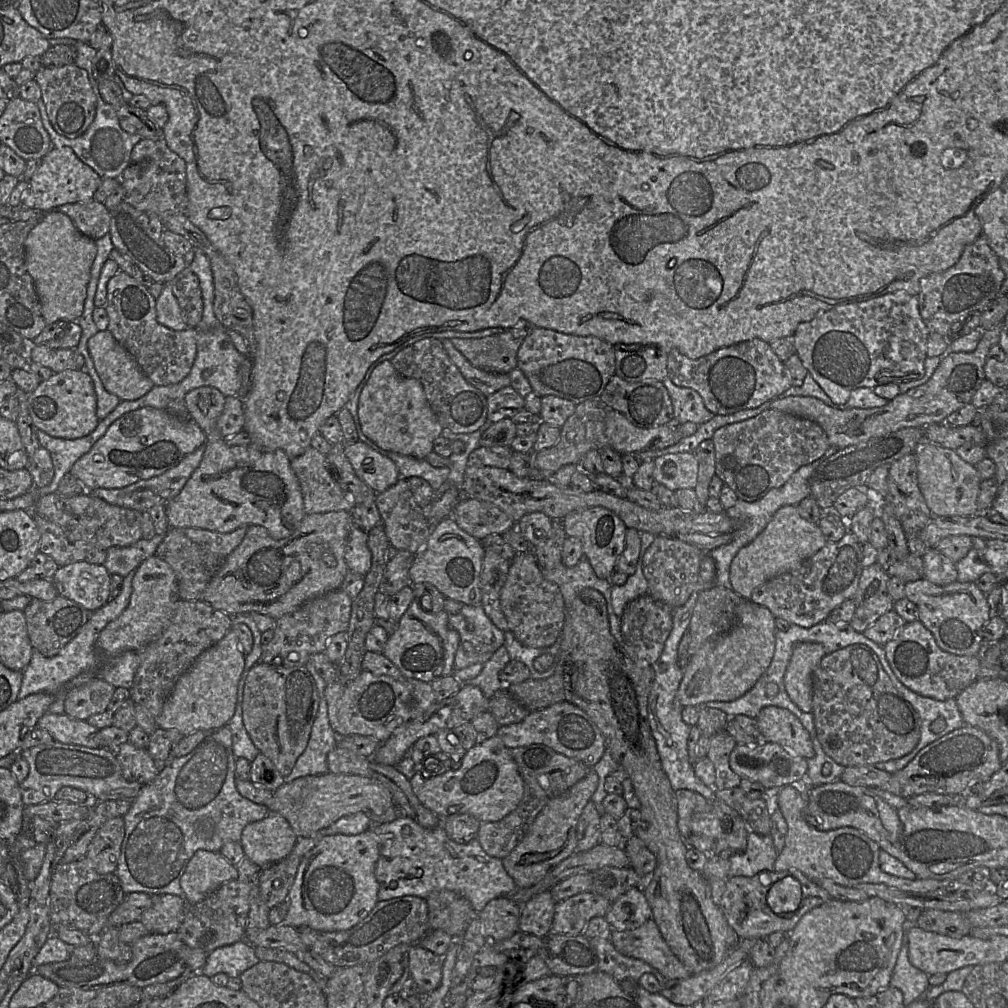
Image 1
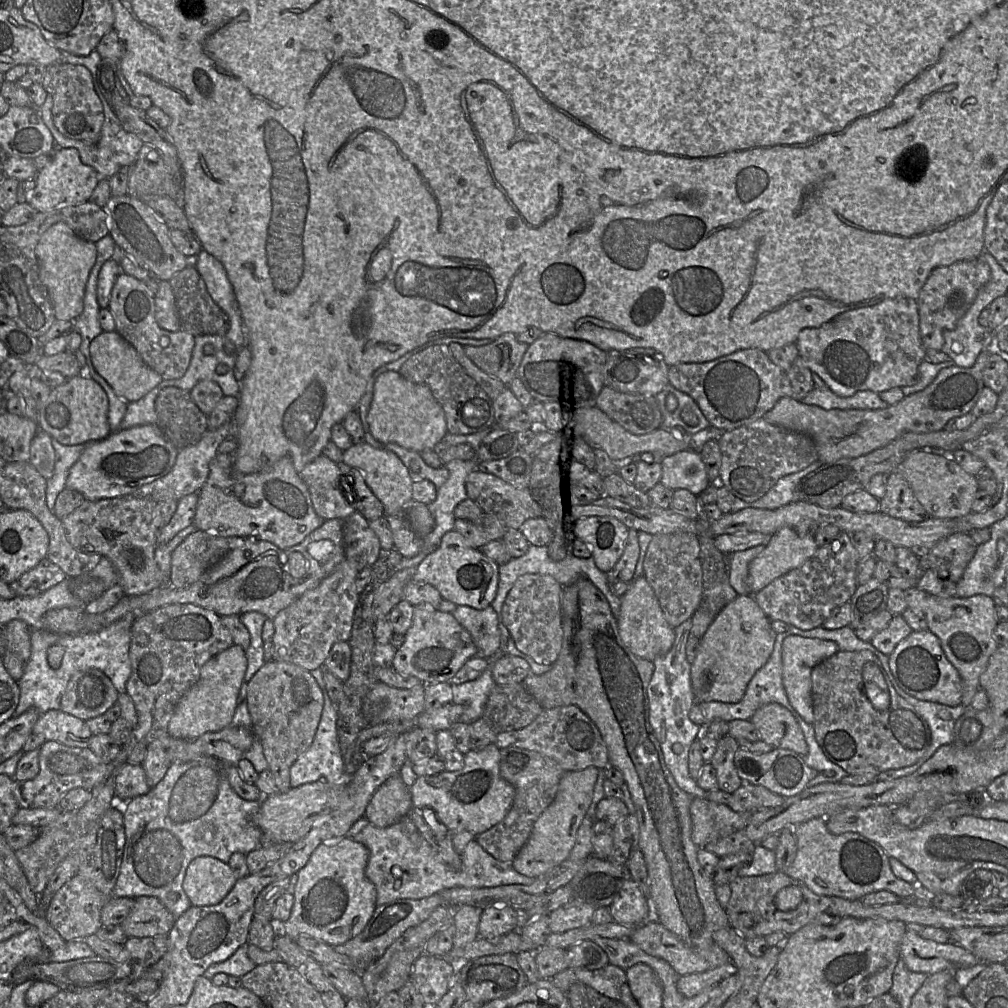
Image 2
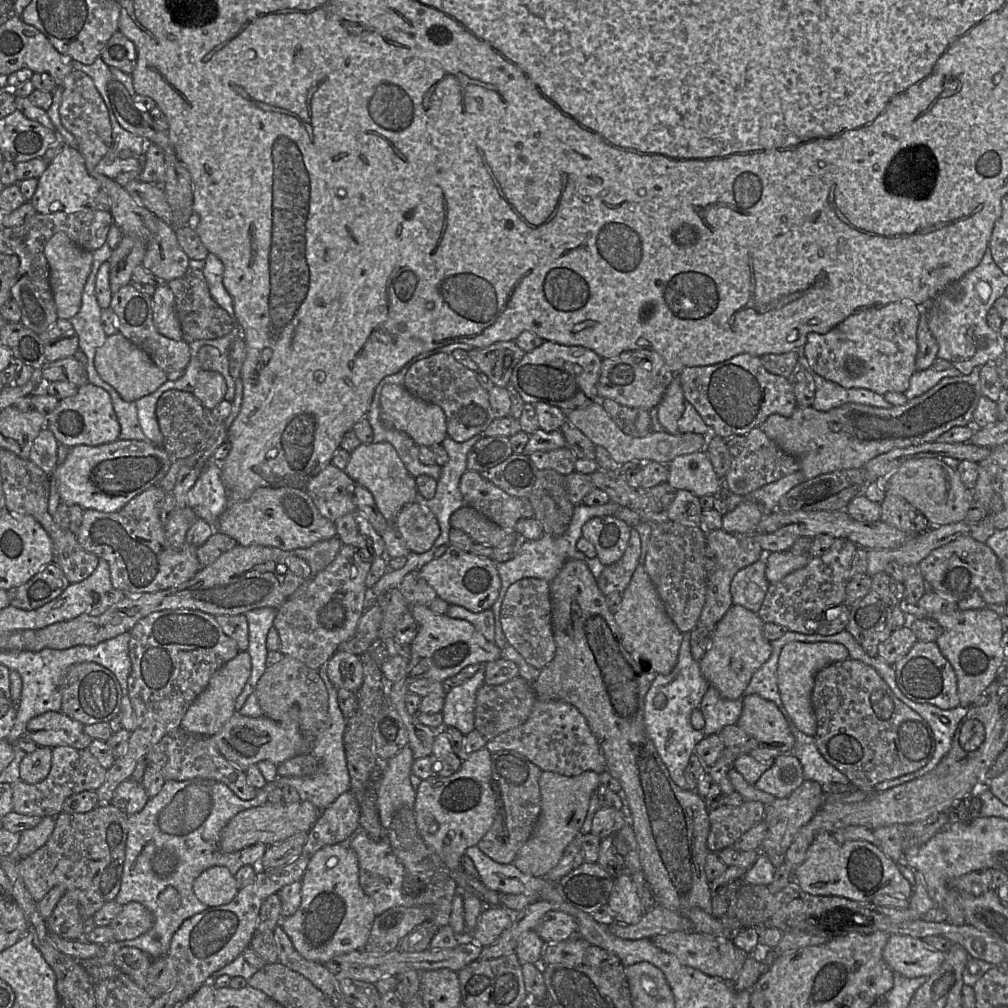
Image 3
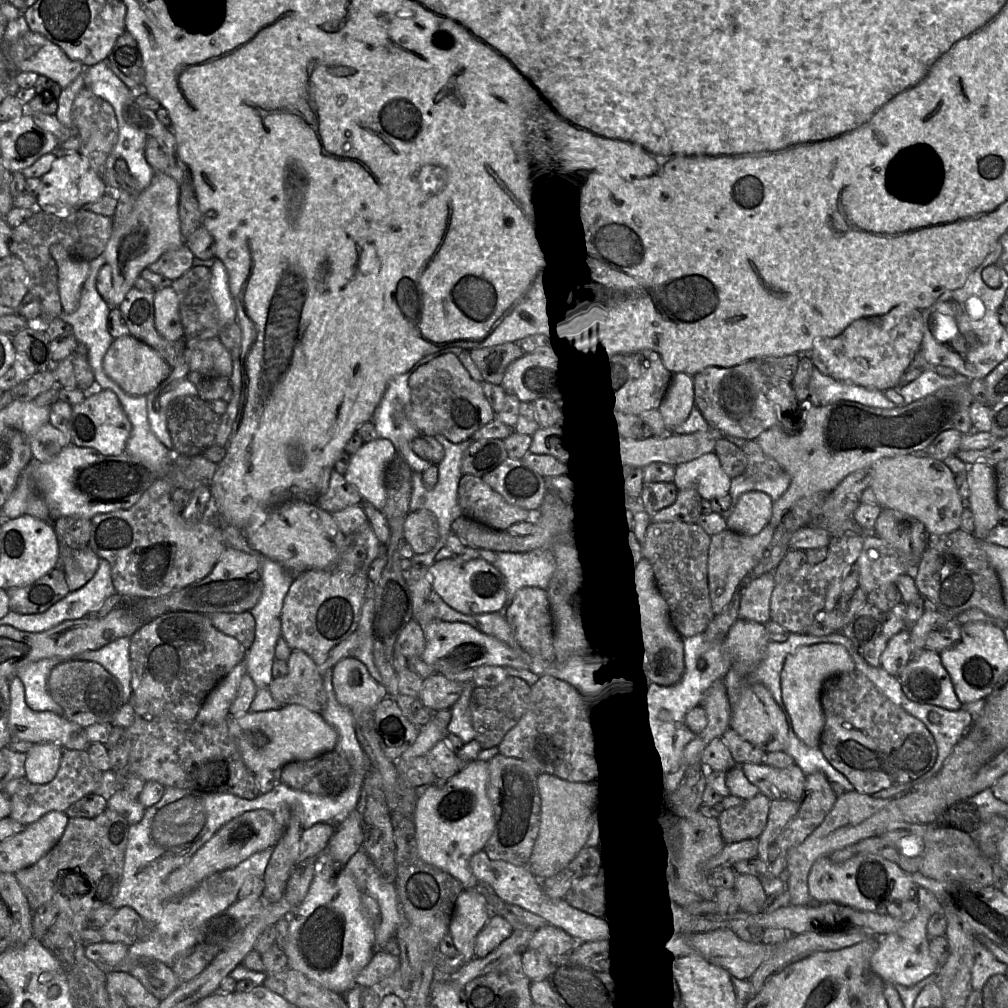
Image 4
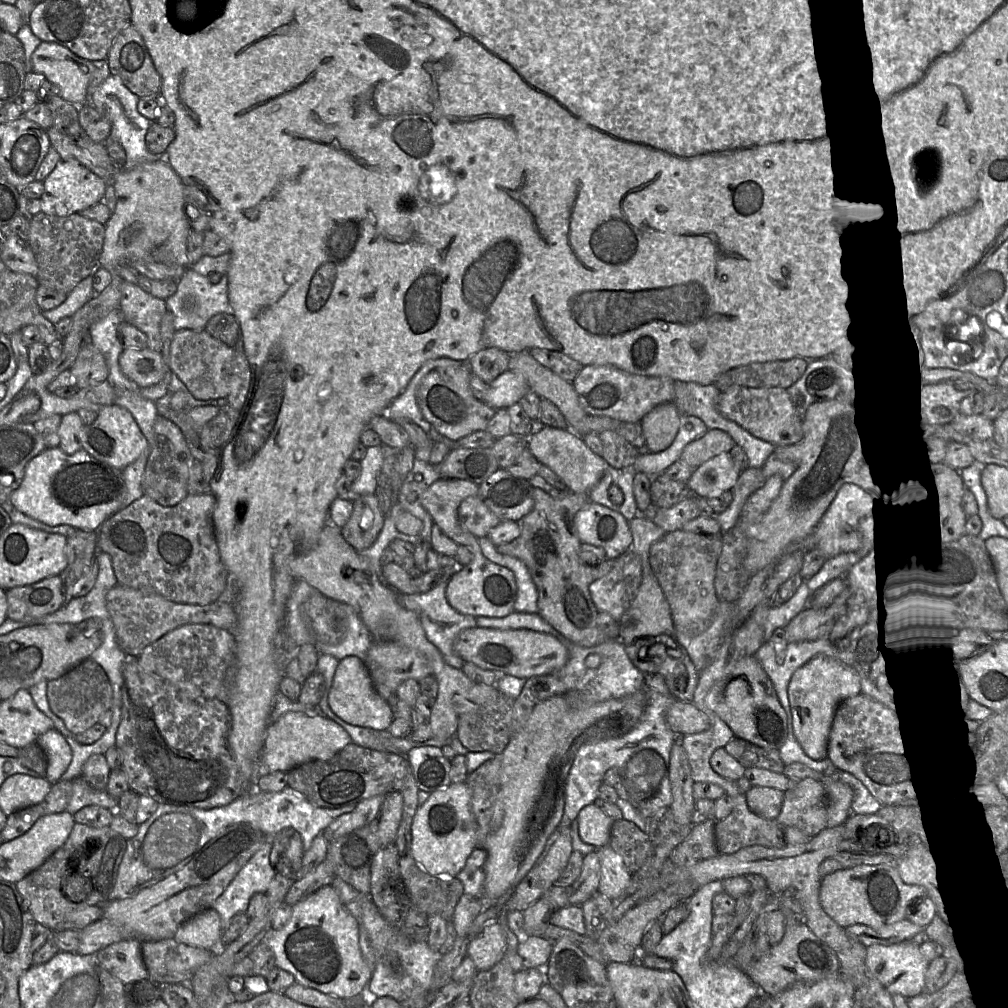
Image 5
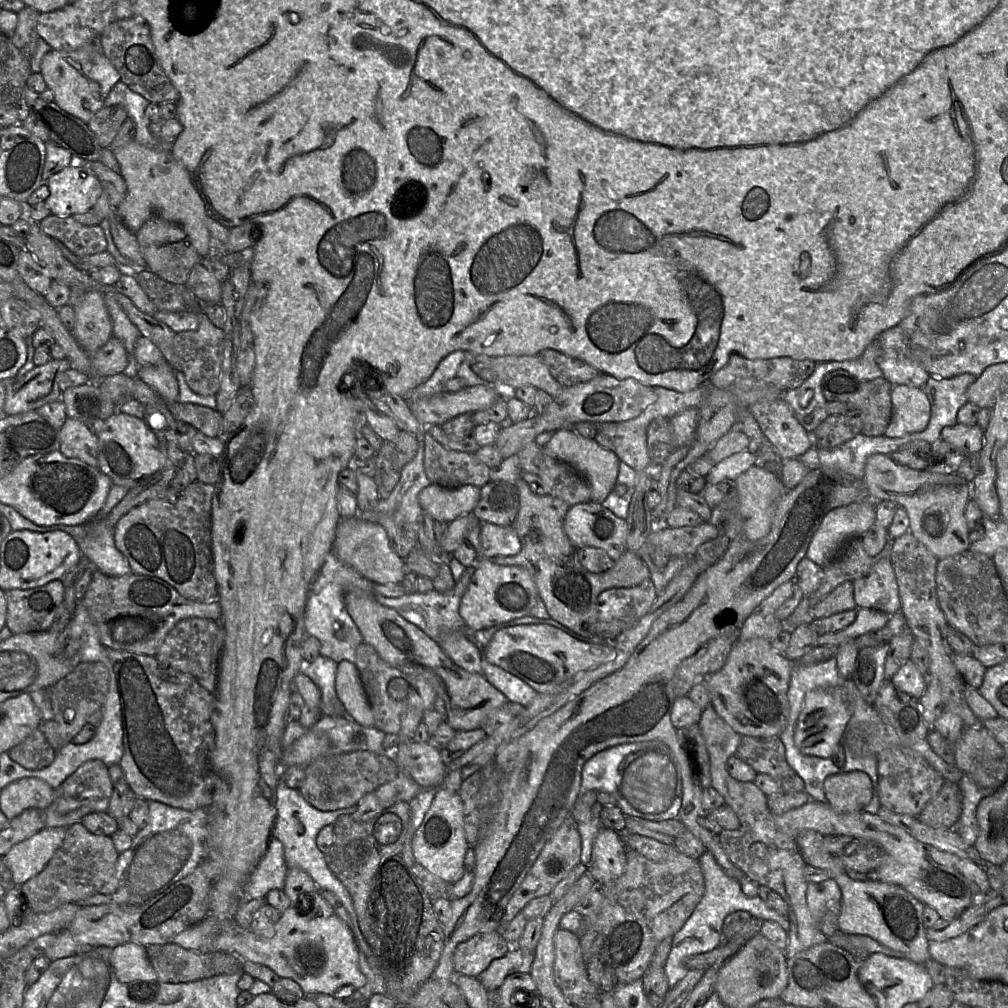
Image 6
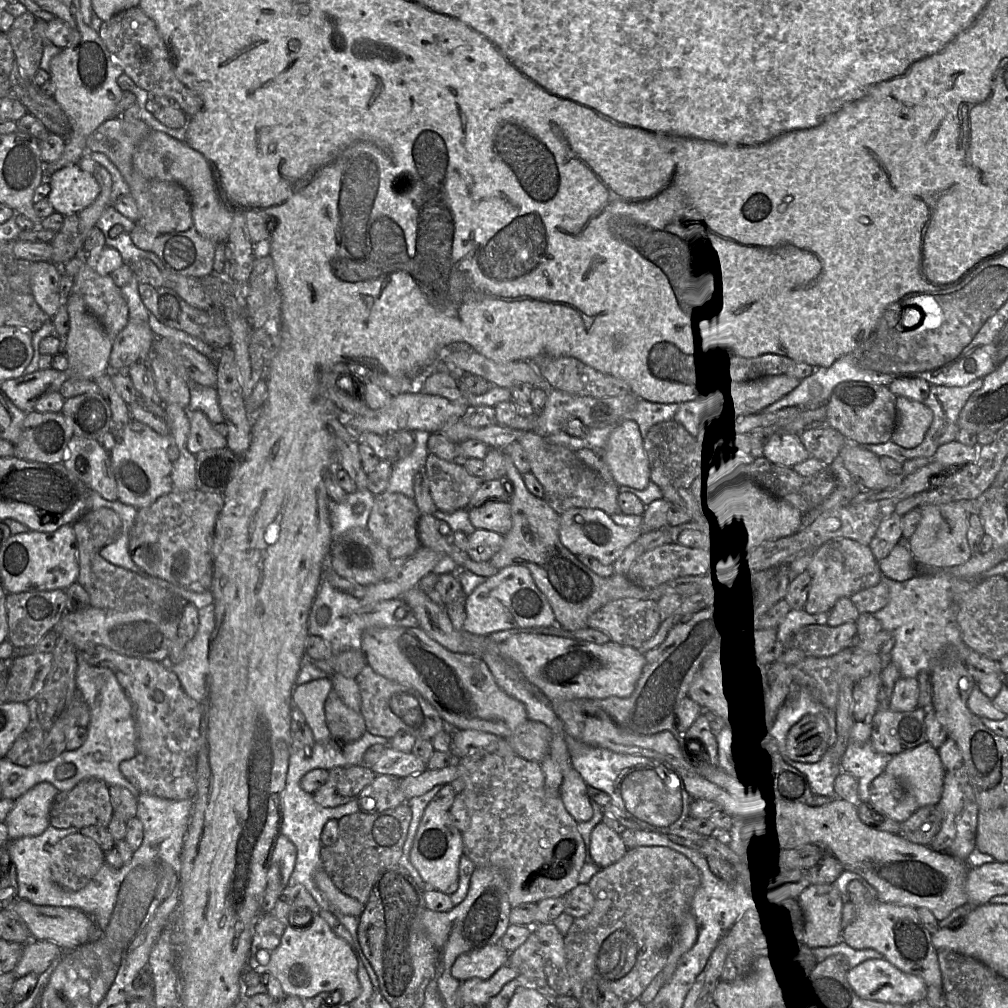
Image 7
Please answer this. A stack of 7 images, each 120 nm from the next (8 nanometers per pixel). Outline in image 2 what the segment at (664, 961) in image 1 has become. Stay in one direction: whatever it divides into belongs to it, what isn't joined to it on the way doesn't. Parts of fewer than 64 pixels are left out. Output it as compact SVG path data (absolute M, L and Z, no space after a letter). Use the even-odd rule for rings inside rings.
M647 920L636 926L629 940L648 955L668 962L680 976L705 972L731 962L728 954L717 944L714 943L707 949L693 949L656 920Z

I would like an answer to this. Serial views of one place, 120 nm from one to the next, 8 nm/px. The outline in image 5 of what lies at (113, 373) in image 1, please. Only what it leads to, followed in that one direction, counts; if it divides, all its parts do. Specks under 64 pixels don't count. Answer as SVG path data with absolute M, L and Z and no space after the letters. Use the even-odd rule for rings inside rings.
M124 348L119 365L123 374L140 388L159 383L167 371L161 353L149 348Z

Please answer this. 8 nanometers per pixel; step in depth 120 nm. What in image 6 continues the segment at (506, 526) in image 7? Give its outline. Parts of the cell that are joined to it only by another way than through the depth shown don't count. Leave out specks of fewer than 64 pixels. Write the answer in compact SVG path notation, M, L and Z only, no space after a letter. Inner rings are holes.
M489 481L482 488L472 513L482 522L513 526L519 510L516 485L505 481Z

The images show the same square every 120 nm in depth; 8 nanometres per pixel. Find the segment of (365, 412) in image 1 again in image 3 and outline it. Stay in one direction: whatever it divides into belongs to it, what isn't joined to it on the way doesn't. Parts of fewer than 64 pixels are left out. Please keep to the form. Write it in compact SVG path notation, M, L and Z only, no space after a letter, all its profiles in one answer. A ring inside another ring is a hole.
M387 384L382 388L380 418L387 427L408 434L418 446L432 447L447 437L446 416L442 408L413 396L402 385Z

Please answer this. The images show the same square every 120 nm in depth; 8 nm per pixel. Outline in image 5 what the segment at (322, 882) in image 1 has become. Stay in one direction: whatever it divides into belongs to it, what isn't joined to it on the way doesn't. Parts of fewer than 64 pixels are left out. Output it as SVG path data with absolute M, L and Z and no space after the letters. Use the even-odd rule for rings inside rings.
M331 885L319 888L292 905L291 917L286 925L279 930L270 929L261 942L273 951L275 965L291 973L298 984L342 1000L361 993L372 976L360 950L358 922Z

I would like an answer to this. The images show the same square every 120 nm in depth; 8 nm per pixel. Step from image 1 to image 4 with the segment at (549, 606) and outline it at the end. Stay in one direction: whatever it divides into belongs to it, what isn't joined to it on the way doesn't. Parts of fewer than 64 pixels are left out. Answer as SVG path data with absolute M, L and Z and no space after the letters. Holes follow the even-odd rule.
M536 586L520 588L509 606L503 606L498 613L505 618L512 629L518 646L528 655L541 655L552 660L552 635L547 618L546 590Z

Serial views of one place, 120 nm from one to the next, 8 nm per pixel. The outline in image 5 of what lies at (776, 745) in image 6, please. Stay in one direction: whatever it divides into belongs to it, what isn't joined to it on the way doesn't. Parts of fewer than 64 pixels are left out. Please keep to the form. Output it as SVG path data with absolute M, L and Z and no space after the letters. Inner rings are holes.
M736 736L725 745L724 749L745 768L760 768L775 773L784 772L785 764L778 749L762 748Z

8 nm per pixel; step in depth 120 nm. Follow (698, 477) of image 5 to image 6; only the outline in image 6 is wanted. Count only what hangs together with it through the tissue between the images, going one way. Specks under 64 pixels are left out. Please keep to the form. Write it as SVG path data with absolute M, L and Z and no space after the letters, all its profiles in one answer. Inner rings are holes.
M748 450L734 453L712 467L705 476L707 485L717 484L722 481L733 482L739 475L757 464L757 456Z

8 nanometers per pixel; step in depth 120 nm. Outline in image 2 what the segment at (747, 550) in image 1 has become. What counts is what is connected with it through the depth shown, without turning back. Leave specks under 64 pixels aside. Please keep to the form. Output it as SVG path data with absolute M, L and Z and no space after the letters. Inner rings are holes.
M783 527L770 537L764 550L751 561L748 570L750 595L755 595L775 579L803 565L818 550L814 537L801 538L794 528Z

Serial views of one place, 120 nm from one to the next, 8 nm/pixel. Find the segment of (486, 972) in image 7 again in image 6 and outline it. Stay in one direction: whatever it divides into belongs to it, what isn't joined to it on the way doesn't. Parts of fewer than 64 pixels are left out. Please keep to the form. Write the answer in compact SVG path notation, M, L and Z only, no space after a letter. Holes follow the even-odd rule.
M502 931L477 934L456 947L453 956L454 971L478 978L492 961L504 957L509 950L510 943Z

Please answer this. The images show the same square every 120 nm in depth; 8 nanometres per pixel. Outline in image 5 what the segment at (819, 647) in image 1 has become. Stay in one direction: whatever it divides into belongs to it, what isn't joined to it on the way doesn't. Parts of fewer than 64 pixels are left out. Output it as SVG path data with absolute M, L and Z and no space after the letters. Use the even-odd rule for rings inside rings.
M816 656L798 668L788 685L788 699L794 735L804 752L813 760L827 758L828 739L839 704L861 693L858 673L848 665L826 656Z

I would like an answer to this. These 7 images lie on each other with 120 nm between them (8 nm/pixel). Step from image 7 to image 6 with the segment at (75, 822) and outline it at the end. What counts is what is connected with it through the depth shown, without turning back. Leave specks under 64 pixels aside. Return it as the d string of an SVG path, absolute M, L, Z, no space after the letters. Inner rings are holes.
M94 759L85 762L61 786L55 789L54 799L48 807L58 814L65 815L79 808L89 808L90 813L107 812L114 786L108 766L101 760Z

